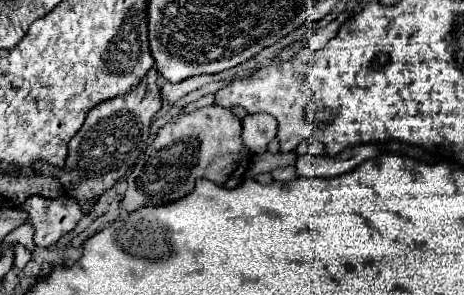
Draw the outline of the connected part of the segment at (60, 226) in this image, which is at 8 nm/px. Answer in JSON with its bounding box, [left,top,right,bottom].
[20,195,82,247]

